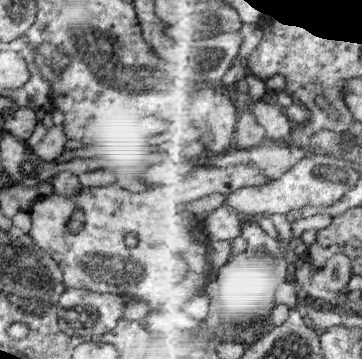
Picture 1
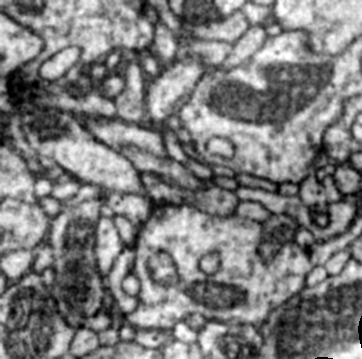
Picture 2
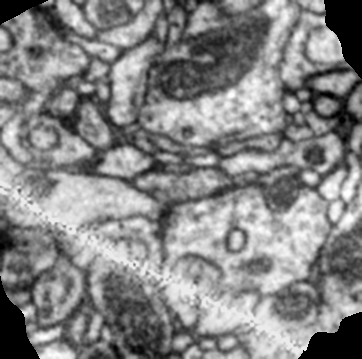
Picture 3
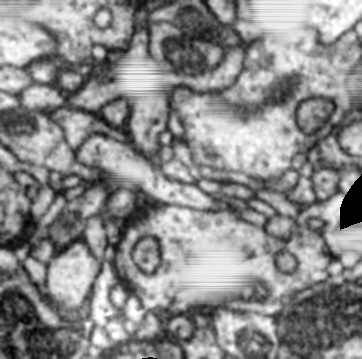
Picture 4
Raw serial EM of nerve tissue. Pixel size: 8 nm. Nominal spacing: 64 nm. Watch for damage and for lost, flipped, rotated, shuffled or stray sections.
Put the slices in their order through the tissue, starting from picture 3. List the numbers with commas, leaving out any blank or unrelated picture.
3, 2, 1, 4

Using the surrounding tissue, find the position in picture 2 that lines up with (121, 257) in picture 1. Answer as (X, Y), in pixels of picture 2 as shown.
(213, 280)

